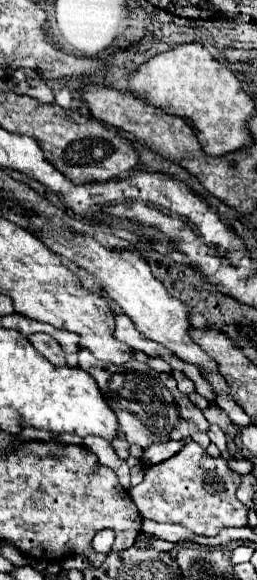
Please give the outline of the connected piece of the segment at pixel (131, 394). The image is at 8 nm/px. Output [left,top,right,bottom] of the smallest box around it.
[78,348,208,448]

